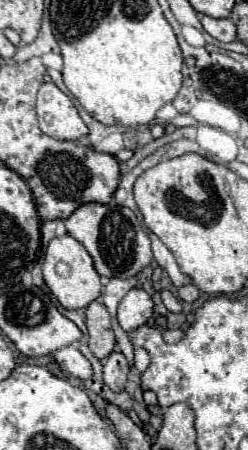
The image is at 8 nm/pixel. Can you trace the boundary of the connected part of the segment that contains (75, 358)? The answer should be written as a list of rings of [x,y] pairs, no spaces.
[[[68,345],[68,347],[62,347],[54,353],[54,359],[58,363],[58,367],[72,375],[72,377],[78,377],[82,381],[86,381],[88,377],[92,377],[92,365],[90,361],[78,351],[76,345]]]

